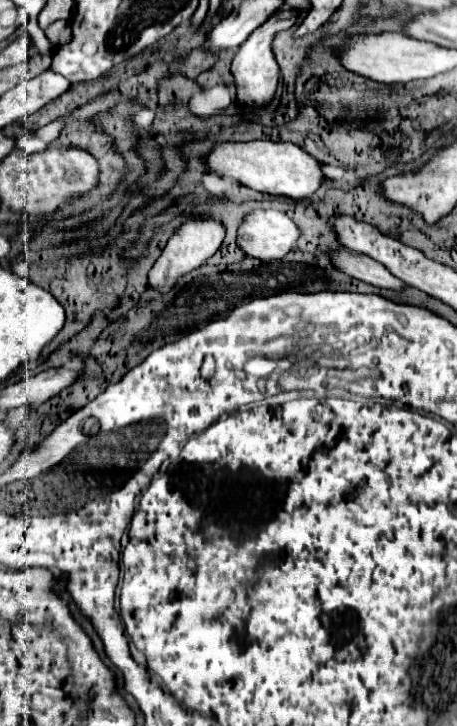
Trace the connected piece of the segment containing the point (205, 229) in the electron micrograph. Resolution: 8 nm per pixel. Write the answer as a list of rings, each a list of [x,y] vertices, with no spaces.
[[[201,214],[197,218],[187,218],[173,232],[173,236],[169,238],[163,254],[157,258],[155,266],[151,268],[151,272],[149,272],[149,286],[159,290],[159,292],[171,290],[171,286],[175,284],[175,280],[179,276],[199,268],[205,260],[209,260],[217,252],[217,248],[221,246],[223,238],[225,238],[225,226],[217,218],[213,218],[211,214]]]

